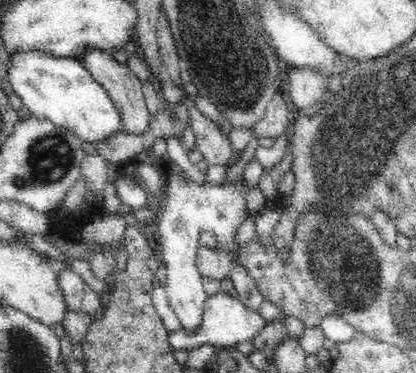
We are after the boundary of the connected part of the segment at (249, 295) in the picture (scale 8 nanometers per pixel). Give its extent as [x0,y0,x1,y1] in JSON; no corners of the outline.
[153,169,264,334]

